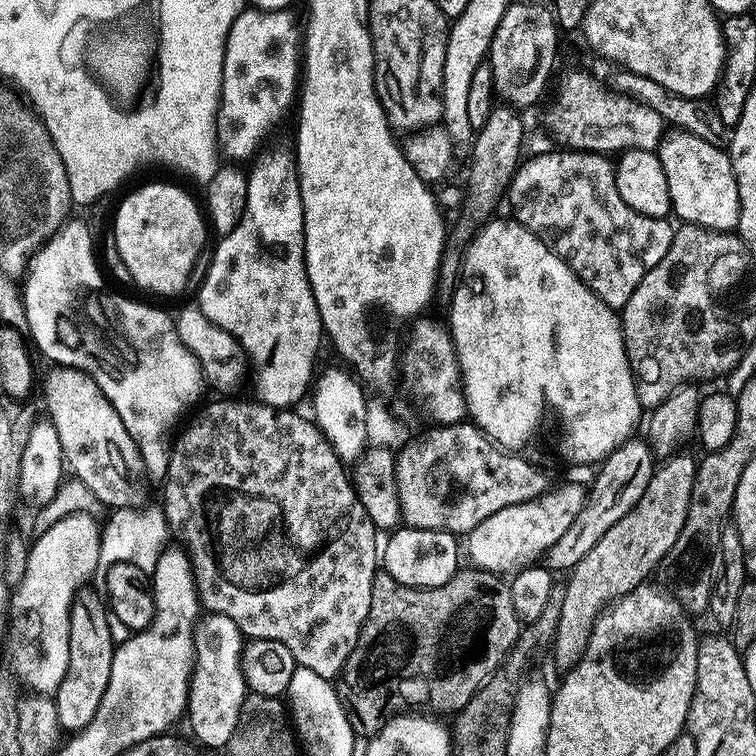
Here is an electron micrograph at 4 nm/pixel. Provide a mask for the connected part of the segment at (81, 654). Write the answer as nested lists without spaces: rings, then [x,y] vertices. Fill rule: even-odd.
[[[77,603],[70,620],[70,666],[66,666],[66,678],[62,678],[54,693],[58,722],[65,733],[83,731],[98,714],[98,704],[102,702],[102,694],[106,694],[110,682],[113,651],[114,643],[110,640],[106,622],[96,613],[95,606]]]

